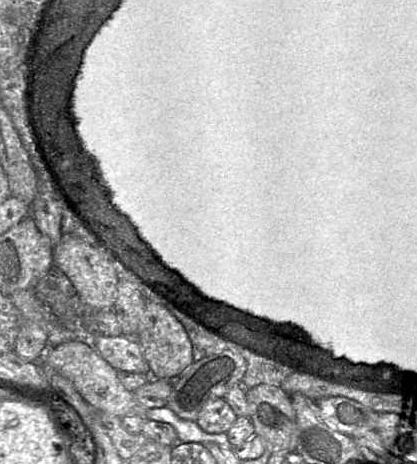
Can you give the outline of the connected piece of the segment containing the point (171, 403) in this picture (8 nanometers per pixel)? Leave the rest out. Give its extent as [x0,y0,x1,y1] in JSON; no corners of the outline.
[166,350,245,421]

